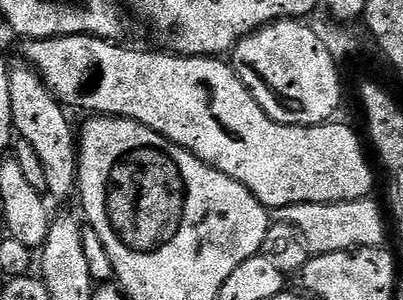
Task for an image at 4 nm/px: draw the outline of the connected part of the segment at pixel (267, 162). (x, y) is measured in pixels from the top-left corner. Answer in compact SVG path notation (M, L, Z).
M86 35L28 39L23 45L23 60L35 69L61 105L85 109L88 115L128 117L150 127L193 153L211 169L242 183L242 187L250 190L269 211L302 203L333 205L336 201L363 201L371 194L368 192L372 189L372 169L350 126L337 123L283 125L272 121L242 79L238 79L231 64L219 56L185 57L171 51L143 53L140 49L127 49L124 43Z

